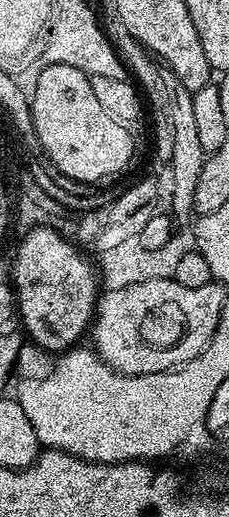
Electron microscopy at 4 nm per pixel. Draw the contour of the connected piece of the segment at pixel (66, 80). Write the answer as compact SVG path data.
M52 64L40 73L34 98L29 99L31 118L42 153L64 176L101 183L110 180L130 162L135 135L130 134L96 100L90 76L68 64Z

